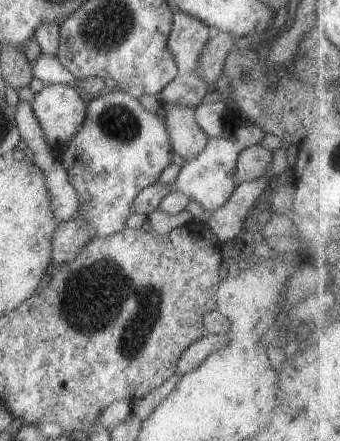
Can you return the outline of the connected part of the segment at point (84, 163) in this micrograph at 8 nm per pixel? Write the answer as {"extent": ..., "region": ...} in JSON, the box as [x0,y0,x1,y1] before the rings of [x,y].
{"extent":[58,88,171,237],"region":[[[114,88],[101,91],[85,109],[79,132],[58,150],[58,159],[66,168],[69,182],[79,197],[78,216],[92,228],[93,237],[104,237],[123,230],[129,216],[131,201],[142,188],[158,181],[164,168],[171,163],[171,148],[161,113],[153,114],[143,108],[134,96]]]}

